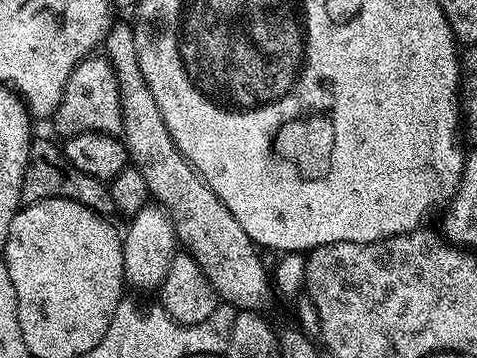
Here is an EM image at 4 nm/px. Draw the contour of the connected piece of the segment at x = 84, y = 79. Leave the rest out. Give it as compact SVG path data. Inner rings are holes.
M88 56L75 65L53 115L55 130L64 139L78 134L118 135L123 129L119 89L111 63L106 57Z

